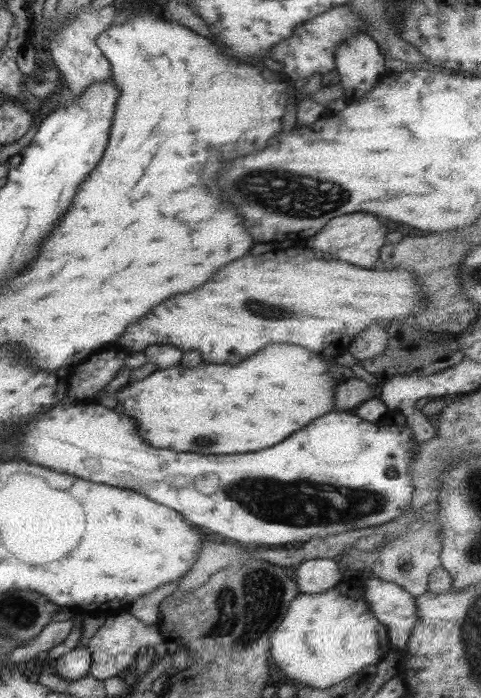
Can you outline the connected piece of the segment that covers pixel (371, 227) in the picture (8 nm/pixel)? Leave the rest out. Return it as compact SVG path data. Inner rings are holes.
M355 212L355 214L345 214L329 220L317 234L314 234L313 238L307 239L307 246L313 252L317 250L322 253L328 252L333 259L348 262L353 266L373 269L380 264L380 248L387 243L385 234L387 234L387 228L375 216Z

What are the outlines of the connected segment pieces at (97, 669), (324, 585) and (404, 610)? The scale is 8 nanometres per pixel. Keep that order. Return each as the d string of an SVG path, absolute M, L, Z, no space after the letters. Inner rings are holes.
M126 609L109 615L104 621L85 646L90 652L91 666L88 674L97 680L105 680L105 678L119 674L125 666L129 666L133 662L133 656L139 648L151 646L151 644L161 644L161 634L159 634L157 626L147 626L147 624L139 622L140 620L129 614Z
M311 559L294 568L299 593L319 594L333 587L342 578L332 559Z
M375 576L359 583L368 611L387 628L392 647L403 651L413 624L417 624L414 597L394 582L385 582Z

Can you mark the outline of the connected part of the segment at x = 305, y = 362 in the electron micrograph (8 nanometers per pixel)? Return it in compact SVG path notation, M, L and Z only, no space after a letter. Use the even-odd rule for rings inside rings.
M269 344L237 366L199 364L197 368L167 368L153 372L143 382L133 382L117 390L123 412L139 424L139 436L155 446L175 452L197 454L243 454L269 448L311 420L333 411L337 381L331 378L326 361L301 346Z

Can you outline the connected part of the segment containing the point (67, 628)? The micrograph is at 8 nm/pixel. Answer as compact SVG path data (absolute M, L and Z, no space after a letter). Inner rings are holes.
M71 618L62 621L53 621L48 623L41 632L37 633L33 640L23 643L23 648L19 648L17 656L23 660L29 660L35 656L35 652L47 652L50 648L57 646L66 639L66 636L71 633L71 630L76 627L76 624Z

